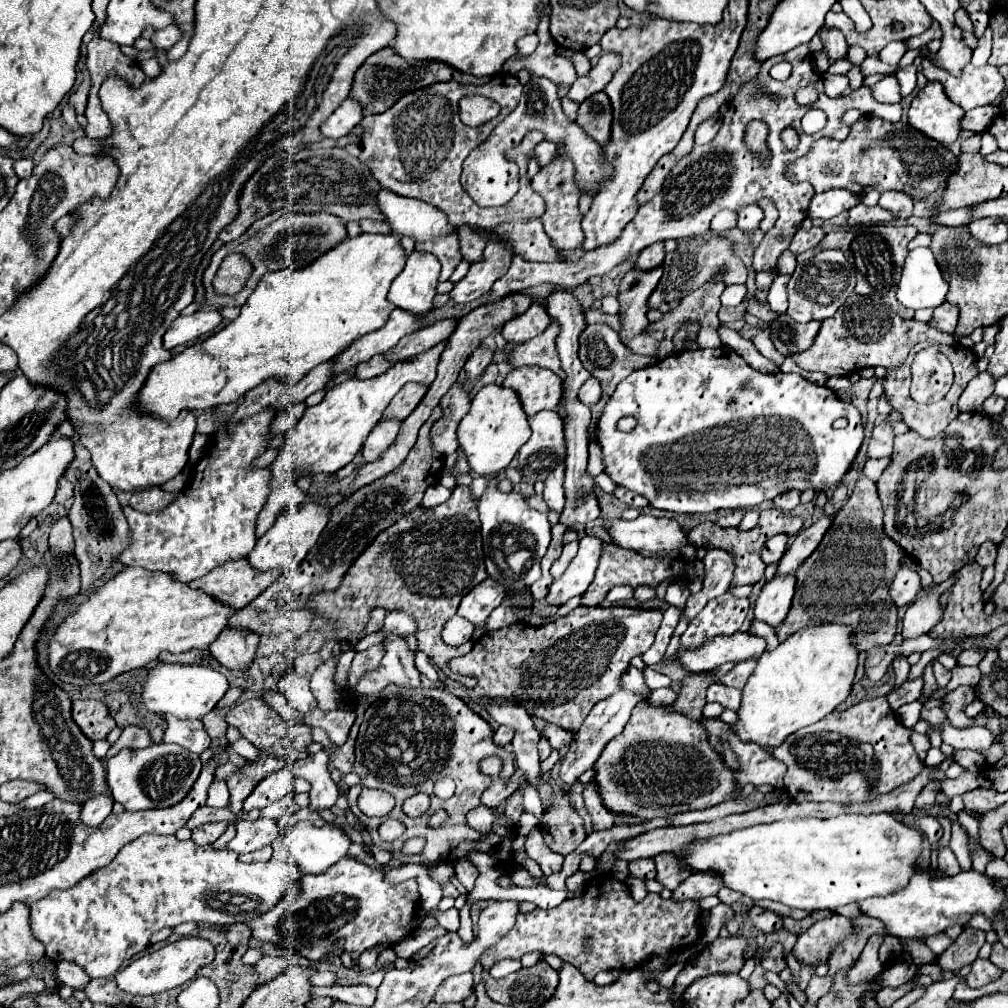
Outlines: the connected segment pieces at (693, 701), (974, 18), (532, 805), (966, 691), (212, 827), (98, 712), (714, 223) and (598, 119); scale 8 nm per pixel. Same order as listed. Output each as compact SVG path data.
M700 671L700 673L690 673L682 679L682 689L680 695L674 703L674 709L684 711L688 717L692 719L700 719L702 717L702 709L706 705L704 695L706 689L712 685L712 677L708 675L708 671Z
M978 11L978 13L970 15L970 21L974 23L974 35L976 35L976 39L980 39L982 33L984 33L984 29L990 23L990 15L986 11Z
M524 783L522 787L526 789L526 791L524 791L524 809L526 809L528 813L534 813L536 817L540 817L540 815L544 813L542 803L540 803L540 795L536 793L534 787L528 787L526 783Z
M958 687L954 691L948 691L948 695L944 697L944 713L948 715L948 719L952 721L954 727L972 727L983 726L986 724L987 717L984 712L979 713L973 718L968 718L964 715L964 705L968 705L970 701L974 701L974 689L972 687Z
M226 821L206 823L206 825L192 831L192 841L196 845L212 845L224 831L226 831Z
M74 701L72 703L72 719L80 727L80 731L90 739L106 739L106 735L116 727L114 719L110 717L108 709L100 701Z
M722 210L711 221L710 230L718 235L724 235L737 226L737 214L730 210Z
M600 91L600 93L594 93L592 97L588 97L586 101L582 101L576 123L598 145L608 143L608 131L610 131L610 123L612 123L612 107L608 103L608 97Z

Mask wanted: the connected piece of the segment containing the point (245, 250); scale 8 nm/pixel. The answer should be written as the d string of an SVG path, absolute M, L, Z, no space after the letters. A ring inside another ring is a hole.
M320 211L320 213L310 213L310 215L284 215L276 221L272 221L270 225L266 225L264 219L258 221L258 225L262 225L260 231L256 231L252 237L248 237L246 241L234 241L234 243L226 243L220 251L216 251L216 255L212 257L212 263L210 267L206 269L204 273L204 289L206 289L206 301L210 305L218 305L218 307L242 307L246 303L246 299L250 297L250 293L256 289L258 281L262 279L264 273L268 271L274 271L278 267L282 269L304 269L308 267L310 263L314 263L320 255L324 255L326 251L330 251L332 247L336 247L338 243L342 243L346 237L348 237L348 231L346 231L346 223L336 217L336 215L330 215L326 211ZM230 253L242 253L250 263L252 263L252 275L250 279L246 281L246 287L236 293L236 295L216 295L214 287L212 287L212 279L216 275L216 269L218 269L218 263L222 263L222 259Z

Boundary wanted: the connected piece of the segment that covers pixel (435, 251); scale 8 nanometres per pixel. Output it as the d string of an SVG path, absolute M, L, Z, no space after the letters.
M457 233L447 237L439 237L437 239L426 241L426 243L416 243L416 251L428 251L432 255L436 255L436 259L442 265L442 273L440 273L440 281L448 281L452 271L456 269L456 265L462 261L462 255L458 251L459 238Z

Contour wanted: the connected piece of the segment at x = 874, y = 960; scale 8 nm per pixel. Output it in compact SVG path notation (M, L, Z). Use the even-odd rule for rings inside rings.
M872 935L862 951L862 955L858 957L858 961L854 963L854 967L850 969L850 973L846 975L846 981L850 985L860 983L860 981L872 981L880 971L882 971L882 961L878 959L878 949L884 941L884 935Z

